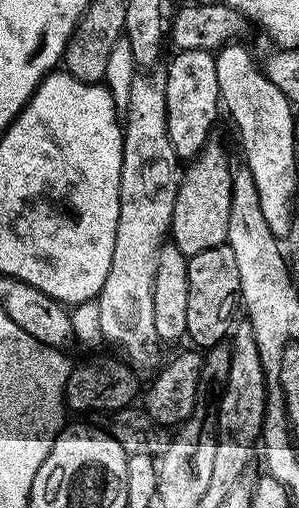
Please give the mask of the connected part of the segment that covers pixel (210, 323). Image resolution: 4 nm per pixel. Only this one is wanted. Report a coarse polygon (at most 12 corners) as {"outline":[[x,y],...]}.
{"outline":[[223,243],[188,257],[192,347],[218,347],[241,283]]}

